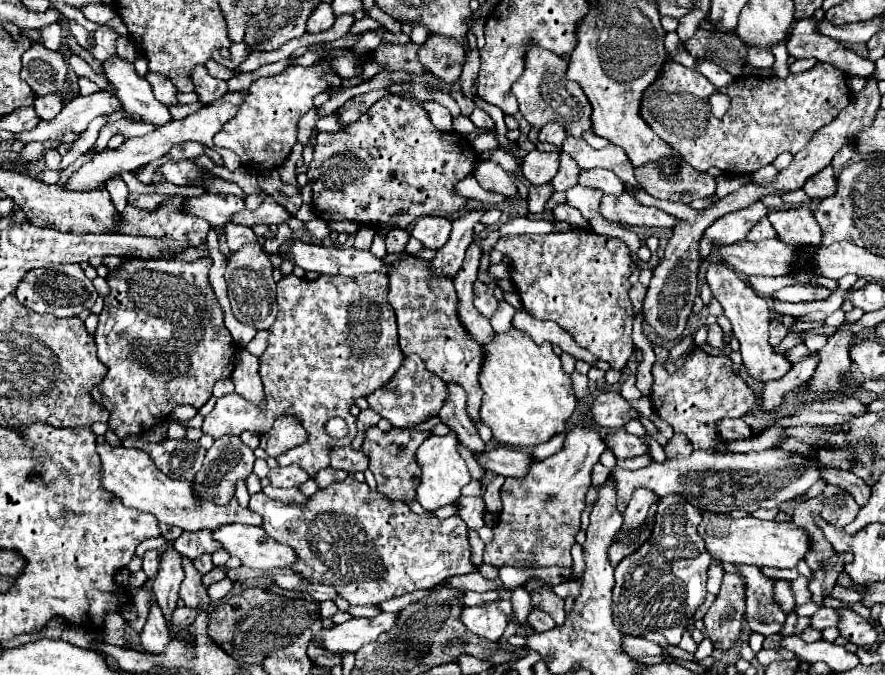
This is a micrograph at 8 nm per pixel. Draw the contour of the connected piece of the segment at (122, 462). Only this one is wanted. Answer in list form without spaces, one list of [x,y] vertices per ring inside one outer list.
[[[107,442],[97,444],[97,454],[101,460],[101,484],[107,492],[115,494],[117,498],[123,500],[125,506],[141,510],[141,512],[149,512],[153,514],[159,522],[165,524],[173,524],[179,526],[181,530],[199,530],[199,528],[209,528],[215,530],[223,524],[253,524],[253,526],[261,526],[261,518],[259,514],[251,512],[249,508],[239,506],[239,502],[233,498],[229,504],[225,506],[217,506],[211,500],[203,500],[197,504],[197,498],[193,494],[193,484],[187,480],[171,480],[169,476],[161,474],[153,460],[137,450],[137,448],[113,448]]]

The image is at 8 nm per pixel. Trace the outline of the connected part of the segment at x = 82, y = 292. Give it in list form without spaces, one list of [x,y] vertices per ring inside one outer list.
[[[51,264],[47,268],[35,268],[19,282],[15,296],[27,308],[37,314],[53,314],[57,318],[79,316],[83,310],[91,308],[97,300],[97,290],[93,282],[83,274],[79,264]]]

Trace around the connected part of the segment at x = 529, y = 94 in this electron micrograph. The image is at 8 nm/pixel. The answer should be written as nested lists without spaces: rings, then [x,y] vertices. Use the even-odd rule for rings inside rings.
[[[535,44],[527,46],[527,56],[525,56],[525,70],[523,76],[513,84],[513,92],[519,100],[519,108],[523,118],[535,126],[543,128],[547,122],[557,120],[567,128],[567,134],[575,138],[583,138],[585,130],[591,130],[591,104],[579,84],[567,80],[565,76],[567,62],[557,56],[555,52],[547,52]]]

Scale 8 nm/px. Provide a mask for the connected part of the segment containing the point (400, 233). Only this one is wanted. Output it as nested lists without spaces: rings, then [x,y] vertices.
[[[391,230],[387,234],[387,238],[385,238],[385,242],[387,242],[387,254],[399,254],[399,252],[403,252],[407,238],[409,238],[407,230]]]

